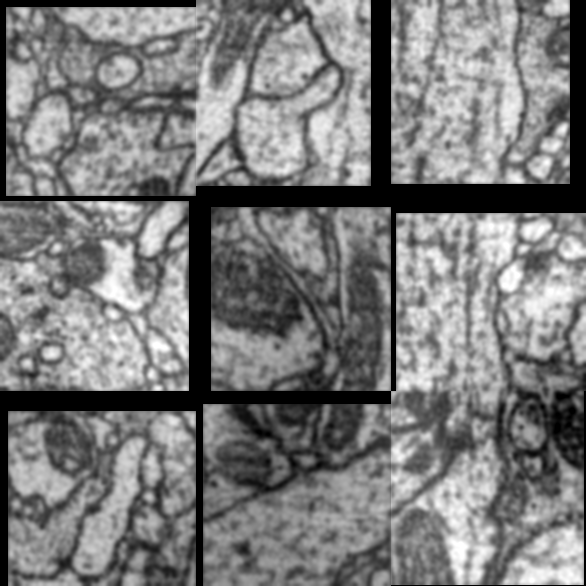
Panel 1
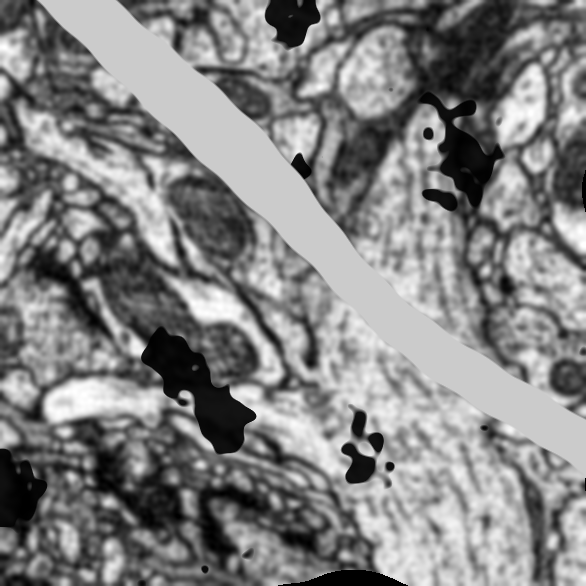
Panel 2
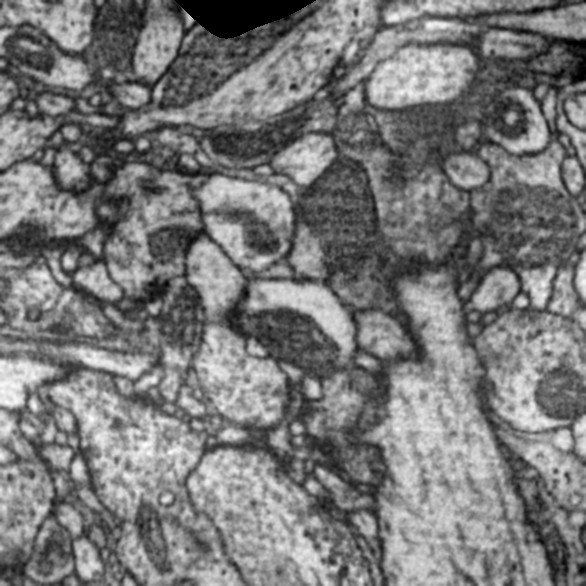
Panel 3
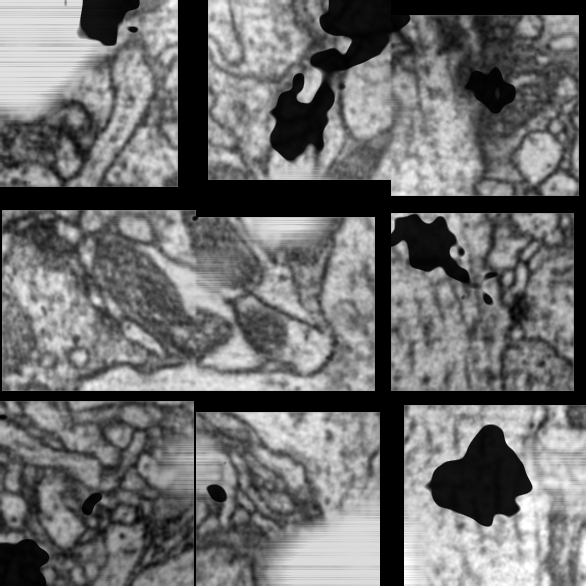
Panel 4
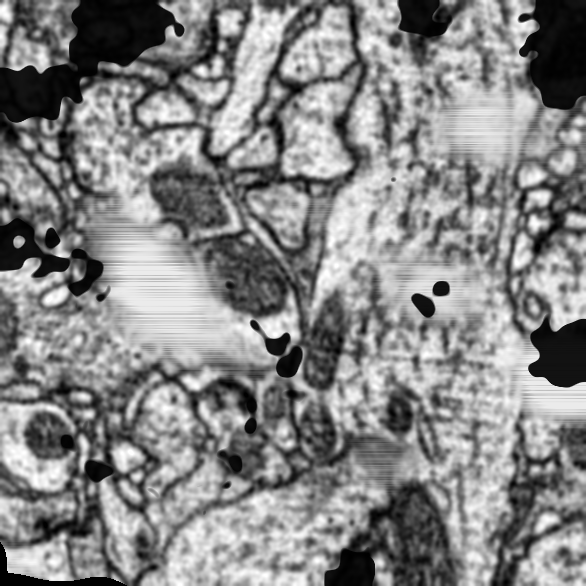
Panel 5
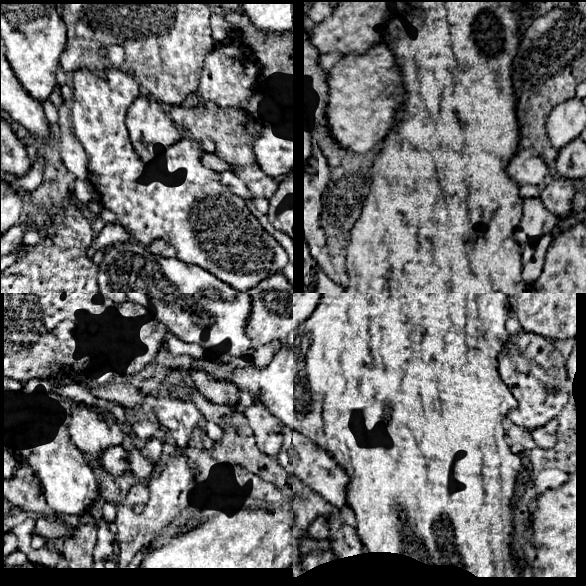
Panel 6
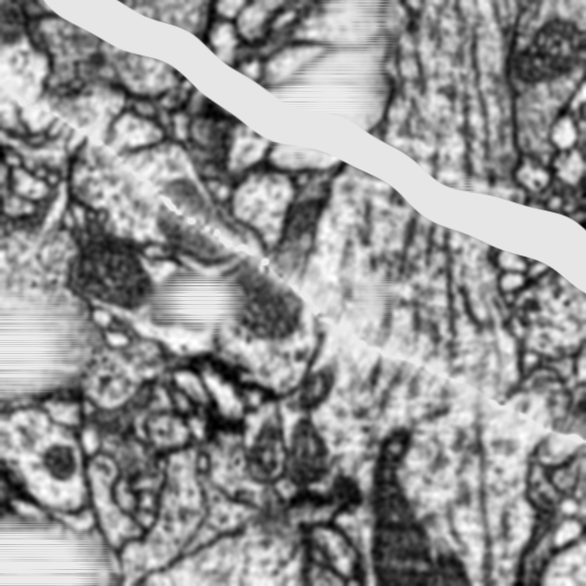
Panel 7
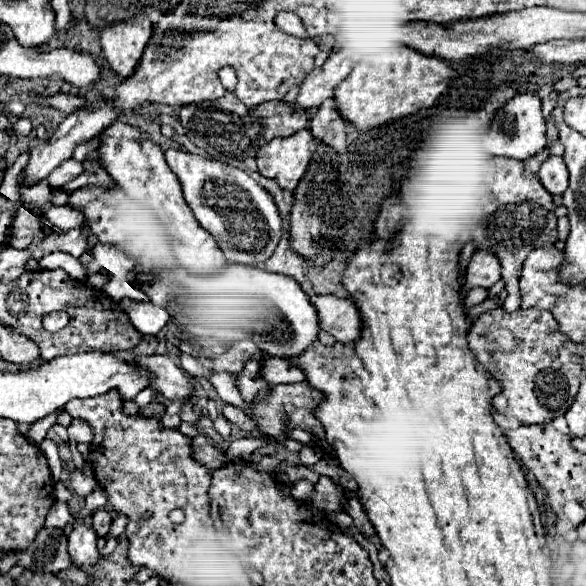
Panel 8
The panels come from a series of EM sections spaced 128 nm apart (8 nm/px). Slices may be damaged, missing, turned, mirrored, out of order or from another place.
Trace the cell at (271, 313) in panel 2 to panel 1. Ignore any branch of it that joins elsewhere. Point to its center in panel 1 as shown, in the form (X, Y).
(244, 321)

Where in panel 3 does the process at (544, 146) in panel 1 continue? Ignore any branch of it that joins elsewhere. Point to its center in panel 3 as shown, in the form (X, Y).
(517, 124)

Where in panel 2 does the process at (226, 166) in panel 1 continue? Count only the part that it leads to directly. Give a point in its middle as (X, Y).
(321, 77)

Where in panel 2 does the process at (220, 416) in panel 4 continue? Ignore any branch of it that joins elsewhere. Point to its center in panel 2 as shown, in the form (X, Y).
(251, 441)

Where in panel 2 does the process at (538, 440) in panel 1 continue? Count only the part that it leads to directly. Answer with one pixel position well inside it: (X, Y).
(556, 360)

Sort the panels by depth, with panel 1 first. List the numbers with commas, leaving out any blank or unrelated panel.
1, 5, 7, 6, 4, 2, 8, 3

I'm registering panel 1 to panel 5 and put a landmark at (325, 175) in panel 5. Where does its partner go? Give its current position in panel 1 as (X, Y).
(296, 164)

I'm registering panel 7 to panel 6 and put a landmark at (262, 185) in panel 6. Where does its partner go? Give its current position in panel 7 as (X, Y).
(230, 173)

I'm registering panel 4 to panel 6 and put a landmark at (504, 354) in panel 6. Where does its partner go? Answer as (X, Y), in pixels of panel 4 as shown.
(514, 379)

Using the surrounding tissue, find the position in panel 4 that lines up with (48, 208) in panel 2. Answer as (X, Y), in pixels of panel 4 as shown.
(25, 168)

